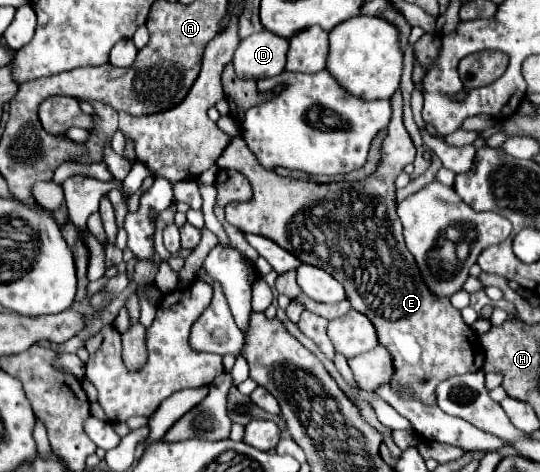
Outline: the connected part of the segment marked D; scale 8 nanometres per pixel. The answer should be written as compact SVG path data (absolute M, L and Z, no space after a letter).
M270 31L254 33L242 39L234 53L234 69L242 79L274 77L284 71L288 39Z

